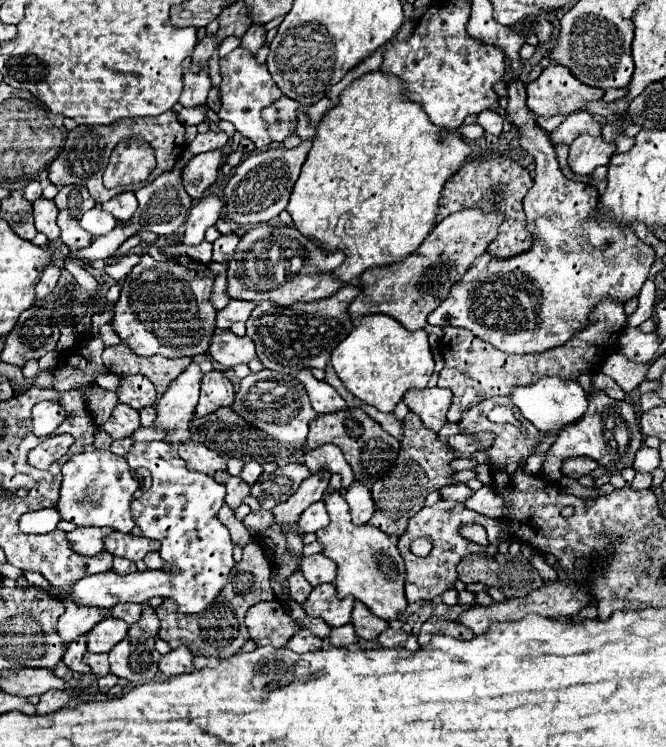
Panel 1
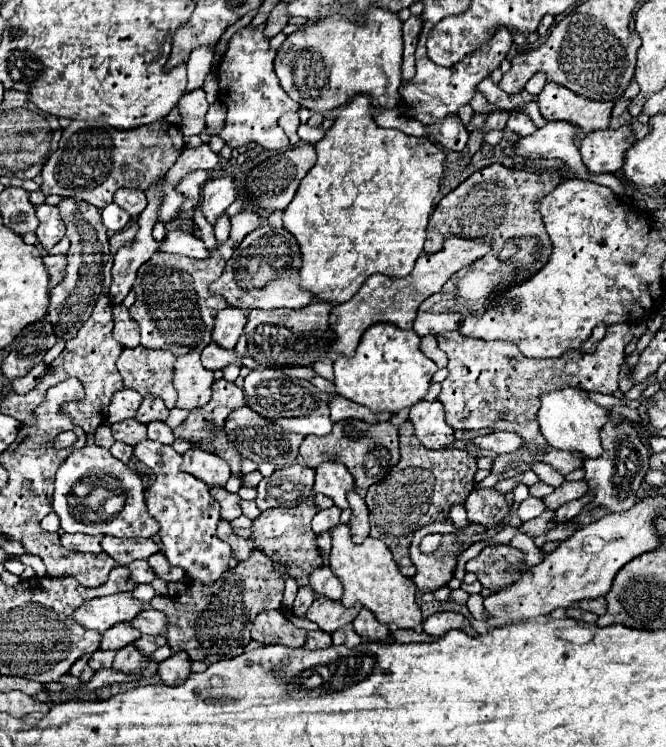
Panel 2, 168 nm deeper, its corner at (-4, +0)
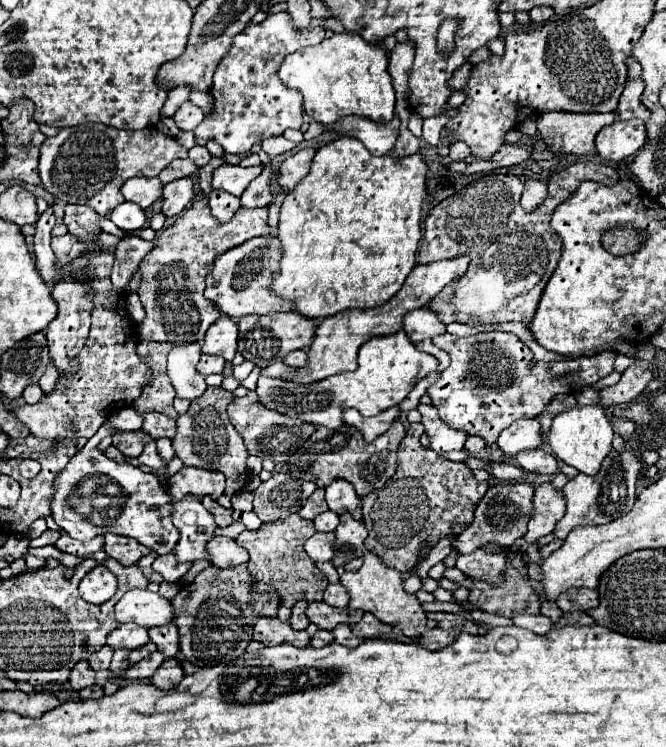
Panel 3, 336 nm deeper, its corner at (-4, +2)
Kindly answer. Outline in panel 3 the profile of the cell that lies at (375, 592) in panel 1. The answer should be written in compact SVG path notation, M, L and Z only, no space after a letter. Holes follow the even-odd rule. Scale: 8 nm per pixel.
M365 552L363 554L363 566L359 570L355 570L355 572L341 574L339 582L349 592L349 608L371 612L381 622L391 624L391 626L399 626L401 632L405 636L409 636L409 638L417 638L417 636L421 636L421 632L427 632L429 626L433 626L431 620L427 620L417 596L405 592L405 588L403 588L403 574L399 570L389 568L373 552Z

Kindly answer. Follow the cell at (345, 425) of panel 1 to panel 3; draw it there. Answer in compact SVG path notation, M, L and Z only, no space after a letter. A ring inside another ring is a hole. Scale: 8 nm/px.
M399 418L391 424L391 428L385 434L381 434L373 442L367 442L363 434L349 424L343 424L337 430L317 428L311 434L311 438L305 442L305 446L299 448L289 458L289 472L293 474L293 478L313 480L317 486L327 486L333 478L345 478L355 486L355 492L359 496L365 496L371 490L381 488L395 474L397 448L403 436L405 436L405 426L401 424Z

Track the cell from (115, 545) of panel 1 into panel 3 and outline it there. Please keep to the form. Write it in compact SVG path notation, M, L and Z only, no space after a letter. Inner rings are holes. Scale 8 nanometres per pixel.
M105 534L103 550L125 566L137 564L139 558L143 558L145 554L151 552L147 546L141 546L137 540L129 538L129 536L117 536L117 534Z

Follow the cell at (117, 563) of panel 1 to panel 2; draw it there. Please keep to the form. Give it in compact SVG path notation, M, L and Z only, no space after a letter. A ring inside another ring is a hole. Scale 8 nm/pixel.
M135 560L133 564L129 564L129 570L131 570L131 576L137 584L143 584L143 582L151 582L155 578L151 566L147 564L147 560Z

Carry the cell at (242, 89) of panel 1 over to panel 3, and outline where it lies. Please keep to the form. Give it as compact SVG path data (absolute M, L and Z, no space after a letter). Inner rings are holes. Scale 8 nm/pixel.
M287 12L271 14L267 16L261 24L247 26L237 38L233 38L231 48L227 50L225 58L219 62L215 76L213 76L213 116L205 118L201 126L195 128L195 138L197 144L205 144L209 138L215 138L225 152L229 154L245 154L253 144L259 144L267 138L281 136L287 128L301 128L303 124L303 98L297 90L289 90L281 84L277 78L277 66L281 66L285 54L291 54L303 46L313 46L325 38L323 28L313 28L313 30L297 30L291 24L291 16Z

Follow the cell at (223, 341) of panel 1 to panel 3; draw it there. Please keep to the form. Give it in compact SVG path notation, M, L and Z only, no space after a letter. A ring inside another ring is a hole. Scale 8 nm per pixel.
M201 354L201 360L197 364L197 370L201 374L221 374L225 368L225 360L217 358L217 356L209 356L209 354Z

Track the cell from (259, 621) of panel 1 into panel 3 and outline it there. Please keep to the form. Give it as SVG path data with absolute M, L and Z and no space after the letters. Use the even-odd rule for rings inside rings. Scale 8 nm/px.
M257 618L255 626L253 626L253 640L263 642L265 646L275 646L275 644L283 644L289 642L297 648L305 648L309 644L309 634L305 630L297 632L291 628L289 622L275 618Z

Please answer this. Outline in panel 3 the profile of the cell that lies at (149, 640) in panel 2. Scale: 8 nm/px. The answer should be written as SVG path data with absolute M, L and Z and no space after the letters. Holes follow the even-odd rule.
M149 642L149 644L145 644L145 646L141 646L141 648L135 648L135 650L131 650L131 654L129 654L129 660L131 662L139 662L139 660L143 660L143 658L147 658L151 652L155 652L157 650L157 646L153 646L153 642Z

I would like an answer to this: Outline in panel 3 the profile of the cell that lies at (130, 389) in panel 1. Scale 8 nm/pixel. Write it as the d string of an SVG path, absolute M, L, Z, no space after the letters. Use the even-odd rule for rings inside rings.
M145 412L143 416L143 430L151 434L155 440L161 436L173 438L175 434L175 420L171 420L167 414L161 412Z

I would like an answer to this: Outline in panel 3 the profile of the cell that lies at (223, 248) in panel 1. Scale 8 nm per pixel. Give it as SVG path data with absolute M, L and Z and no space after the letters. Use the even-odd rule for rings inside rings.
M217 190L211 192L209 196L209 208L213 218L217 218L219 222L229 222L233 218L233 214L239 210L239 198L233 198L231 194L221 194Z

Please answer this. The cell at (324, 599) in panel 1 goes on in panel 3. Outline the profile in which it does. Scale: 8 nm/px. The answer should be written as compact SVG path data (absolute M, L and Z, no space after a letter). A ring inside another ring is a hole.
M311 602L307 606L307 618L317 624L317 628L333 630L337 624L357 624L363 616L361 610L351 610L351 608L333 608L327 602Z

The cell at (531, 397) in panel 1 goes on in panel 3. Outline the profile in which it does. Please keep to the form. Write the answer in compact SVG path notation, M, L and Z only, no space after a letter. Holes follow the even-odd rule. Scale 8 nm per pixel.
M591 404L591 406L573 406L557 414L545 438L551 452L565 464L575 466L579 472L597 474L601 462L611 452L611 440L613 440L613 432L609 432L609 420L605 410L607 408L601 404Z

